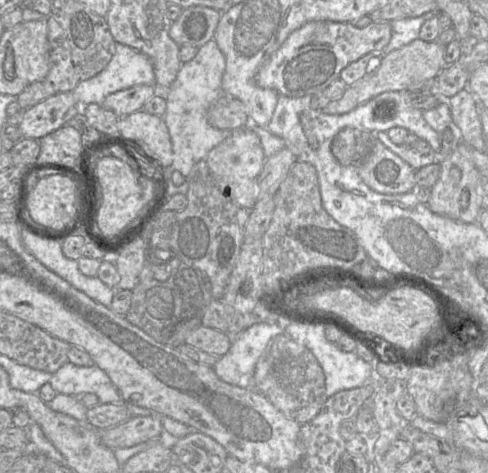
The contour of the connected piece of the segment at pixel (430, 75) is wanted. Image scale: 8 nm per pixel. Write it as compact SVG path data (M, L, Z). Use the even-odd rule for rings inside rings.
M416 39L397 50L385 54L375 72L367 74L360 80L348 85L343 96L340 99L330 101L322 109L322 112L329 115L341 115L350 112L381 93L391 91L416 92L424 89L446 67L444 60L445 46L437 41L427 42Z

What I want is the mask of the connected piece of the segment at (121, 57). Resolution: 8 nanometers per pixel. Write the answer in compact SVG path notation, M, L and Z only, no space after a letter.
M117 43L115 53L108 65L94 77L80 81L72 93L77 103L85 107L92 103L101 104L108 95L141 84L155 85L155 74L151 60L138 50Z

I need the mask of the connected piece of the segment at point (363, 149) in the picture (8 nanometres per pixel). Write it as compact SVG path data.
M345 128L333 139L332 152L343 166L359 166L371 153L376 133L357 128Z

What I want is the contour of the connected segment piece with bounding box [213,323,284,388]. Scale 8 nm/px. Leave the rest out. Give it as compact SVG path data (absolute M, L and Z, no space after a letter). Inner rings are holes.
M257 323L233 338L230 349L219 357L213 369L224 382L251 388L256 365L269 343L284 329L275 324Z

